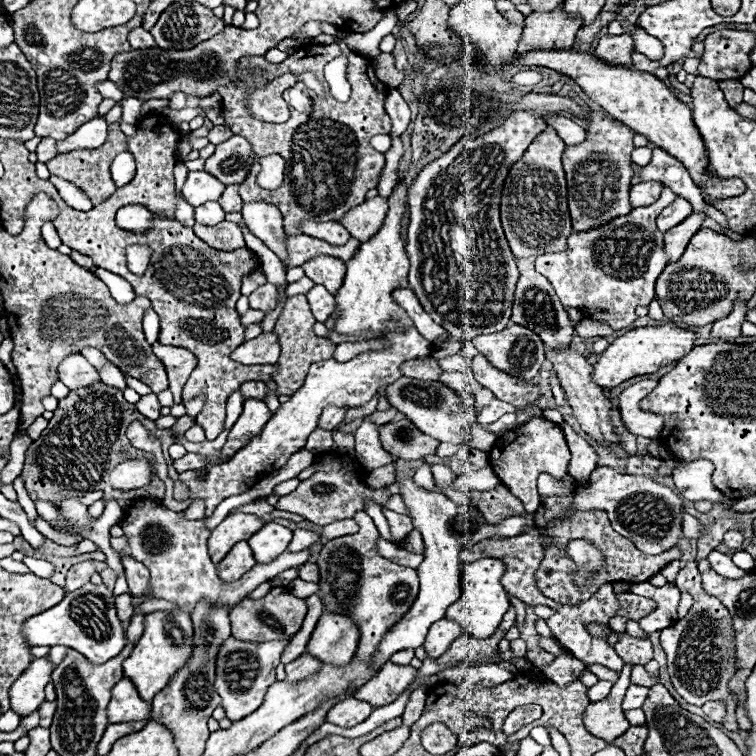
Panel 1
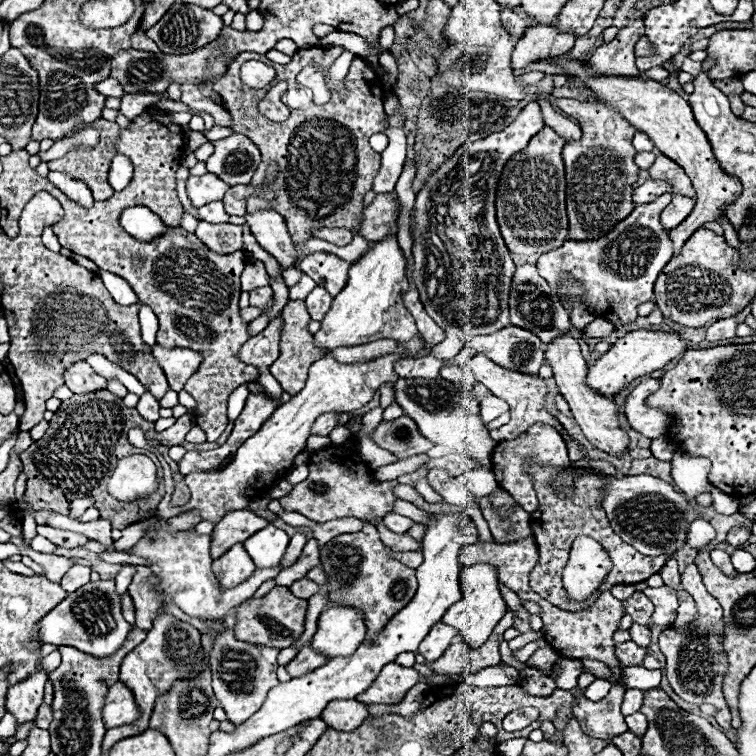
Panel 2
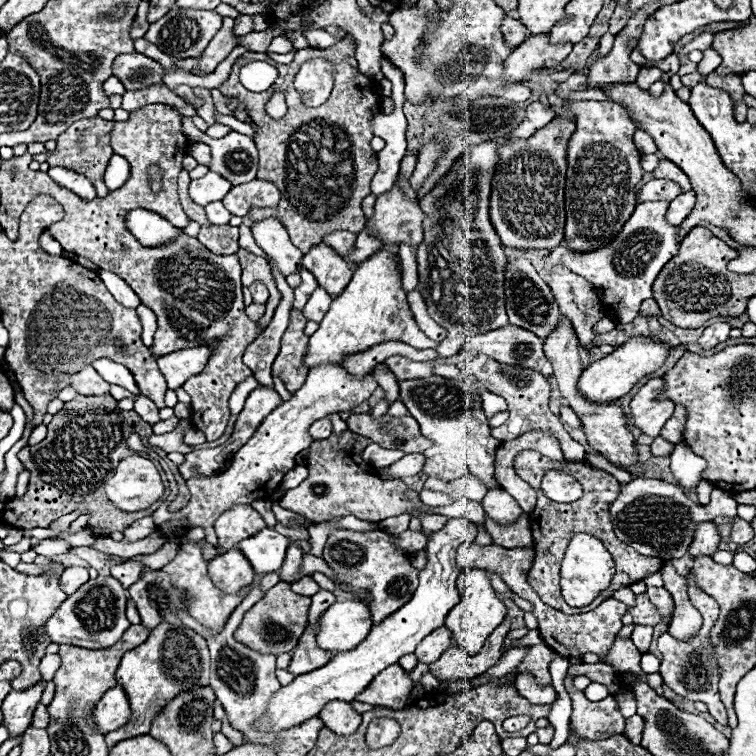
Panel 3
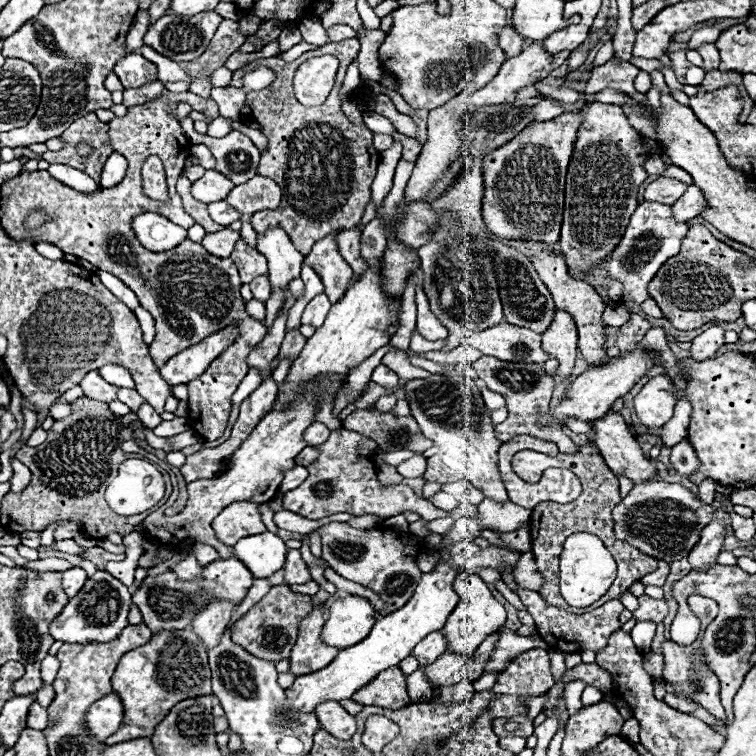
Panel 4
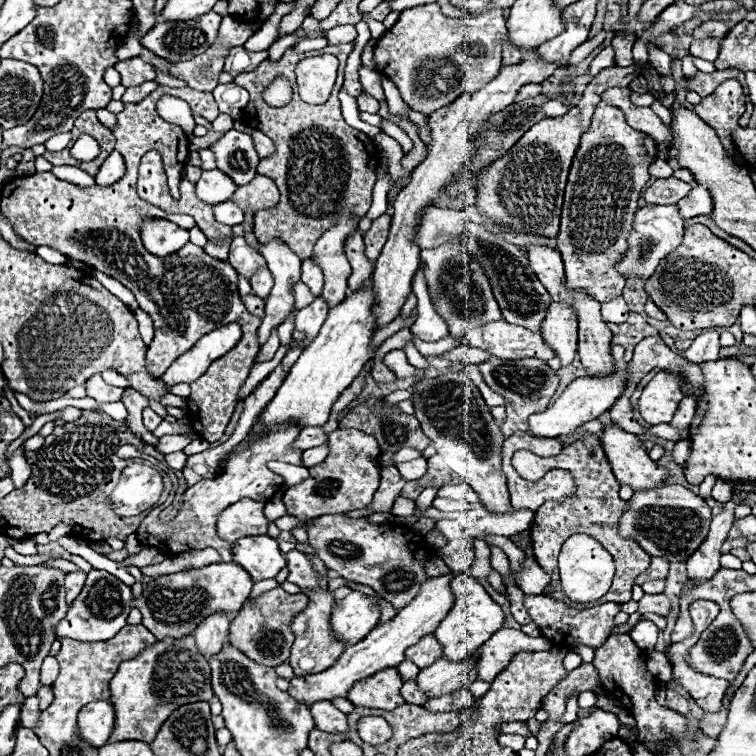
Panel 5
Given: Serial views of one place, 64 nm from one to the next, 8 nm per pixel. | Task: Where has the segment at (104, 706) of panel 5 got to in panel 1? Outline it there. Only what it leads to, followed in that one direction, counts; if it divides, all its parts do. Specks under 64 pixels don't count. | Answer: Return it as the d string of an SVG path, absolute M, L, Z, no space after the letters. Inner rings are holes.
M122 678L112 688L112 700L106 708L106 714L108 714L108 724L134 722L150 718L150 706L138 696L134 684L128 678Z

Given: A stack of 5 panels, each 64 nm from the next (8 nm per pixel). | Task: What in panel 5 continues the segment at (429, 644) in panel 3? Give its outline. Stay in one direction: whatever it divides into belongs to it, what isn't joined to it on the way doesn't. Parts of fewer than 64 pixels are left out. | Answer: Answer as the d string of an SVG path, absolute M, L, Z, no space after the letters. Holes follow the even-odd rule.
M428 634L420 642L410 646L404 652L404 656L406 656L406 660L414 662L418 668L426 668L432 662L436 662L438 658L442 658L442 646L438 644L438 640L432 634Z

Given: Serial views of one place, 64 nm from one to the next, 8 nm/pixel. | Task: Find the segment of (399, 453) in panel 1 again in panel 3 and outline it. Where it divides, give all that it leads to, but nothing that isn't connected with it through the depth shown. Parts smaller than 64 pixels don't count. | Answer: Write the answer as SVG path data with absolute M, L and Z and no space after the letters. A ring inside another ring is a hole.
M350 414L346 424L348 424L348 430L370 438L382 448L404 450L406 454L414 454L434 446L432 440L420 434L416 420L412 416L394 418L386 414L380 418L372 418L370 414Z

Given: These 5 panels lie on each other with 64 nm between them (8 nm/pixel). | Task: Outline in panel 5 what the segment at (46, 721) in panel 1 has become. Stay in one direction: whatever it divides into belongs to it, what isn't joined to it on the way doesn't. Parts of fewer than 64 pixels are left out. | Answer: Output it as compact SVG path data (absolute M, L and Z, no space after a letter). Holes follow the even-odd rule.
M30 696L24 700L22 704L22 710L20 710L20 726L28 726L28 728L34 728L40 720L40 710L38 710L38 702L40 698L38 696Z

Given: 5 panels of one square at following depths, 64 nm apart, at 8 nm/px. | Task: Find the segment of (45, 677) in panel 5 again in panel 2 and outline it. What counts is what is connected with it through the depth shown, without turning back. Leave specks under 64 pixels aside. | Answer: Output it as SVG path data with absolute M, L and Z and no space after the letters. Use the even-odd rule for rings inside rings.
M54 650L52 654L48 654L48 656L44 656L44 658L40 660L40 668L42 668L46 674L50 674L58 664L60 664L60 652L58 652L58 650Z

